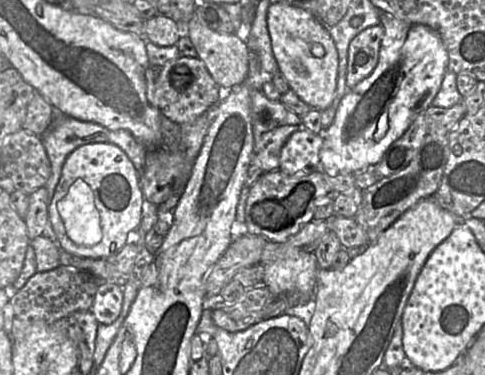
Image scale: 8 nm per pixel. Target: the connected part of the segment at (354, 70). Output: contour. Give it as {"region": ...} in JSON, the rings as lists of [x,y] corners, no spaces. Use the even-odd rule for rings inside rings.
{"region":[[[378,24],[366,28],[350,42],[346,71],[346,85],[349,90],[374,71],[383,36],[384,28]]]}

